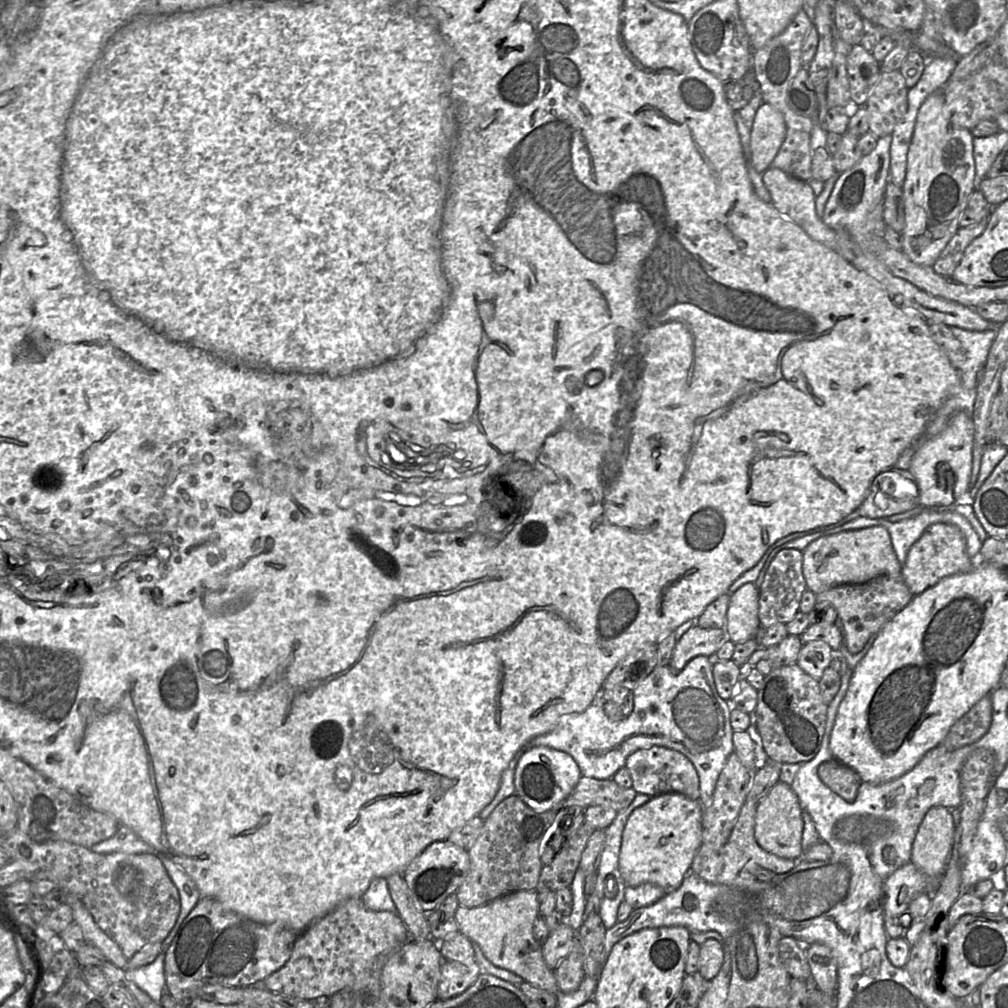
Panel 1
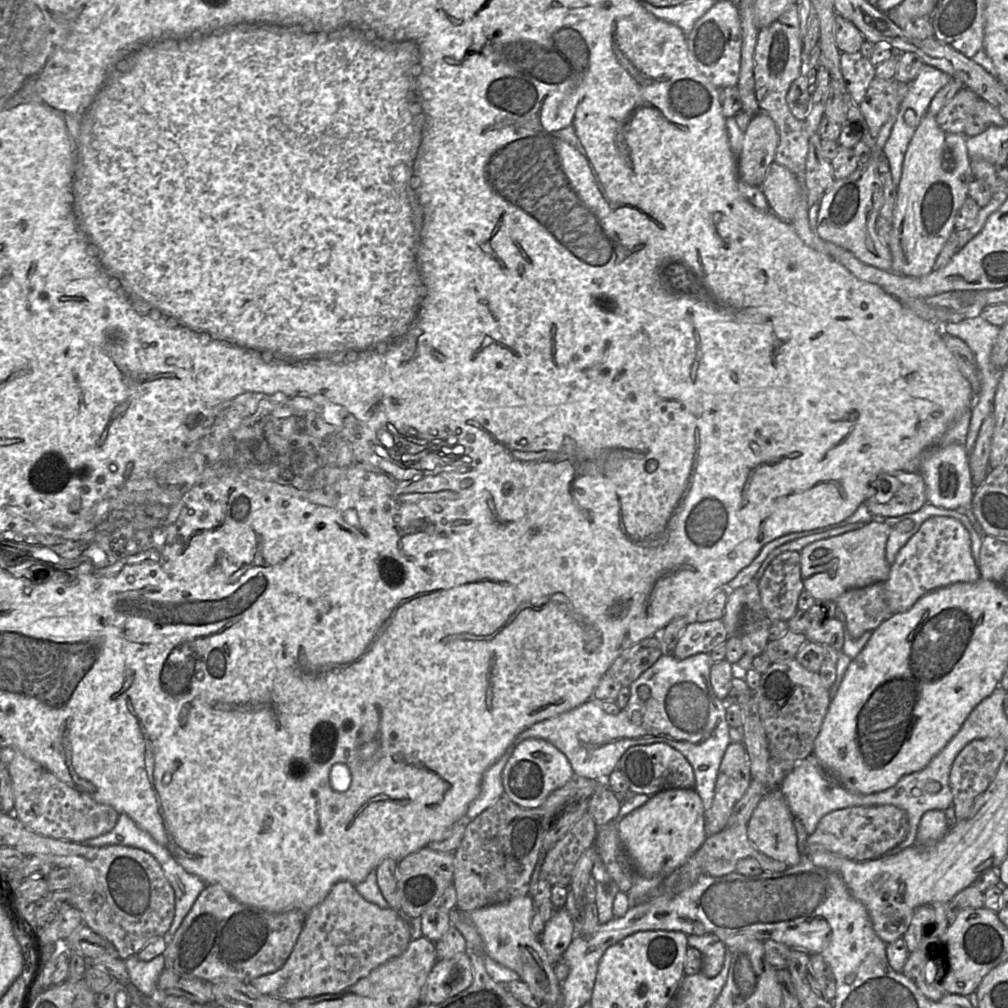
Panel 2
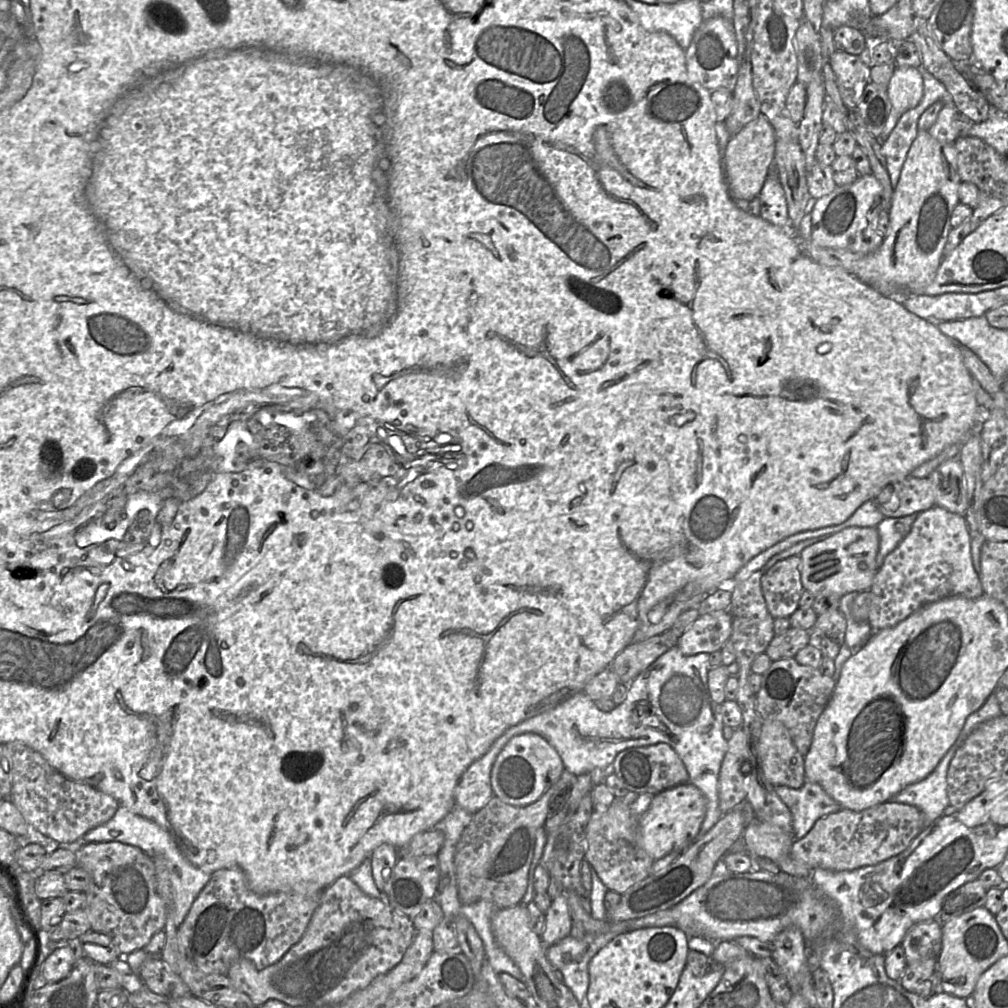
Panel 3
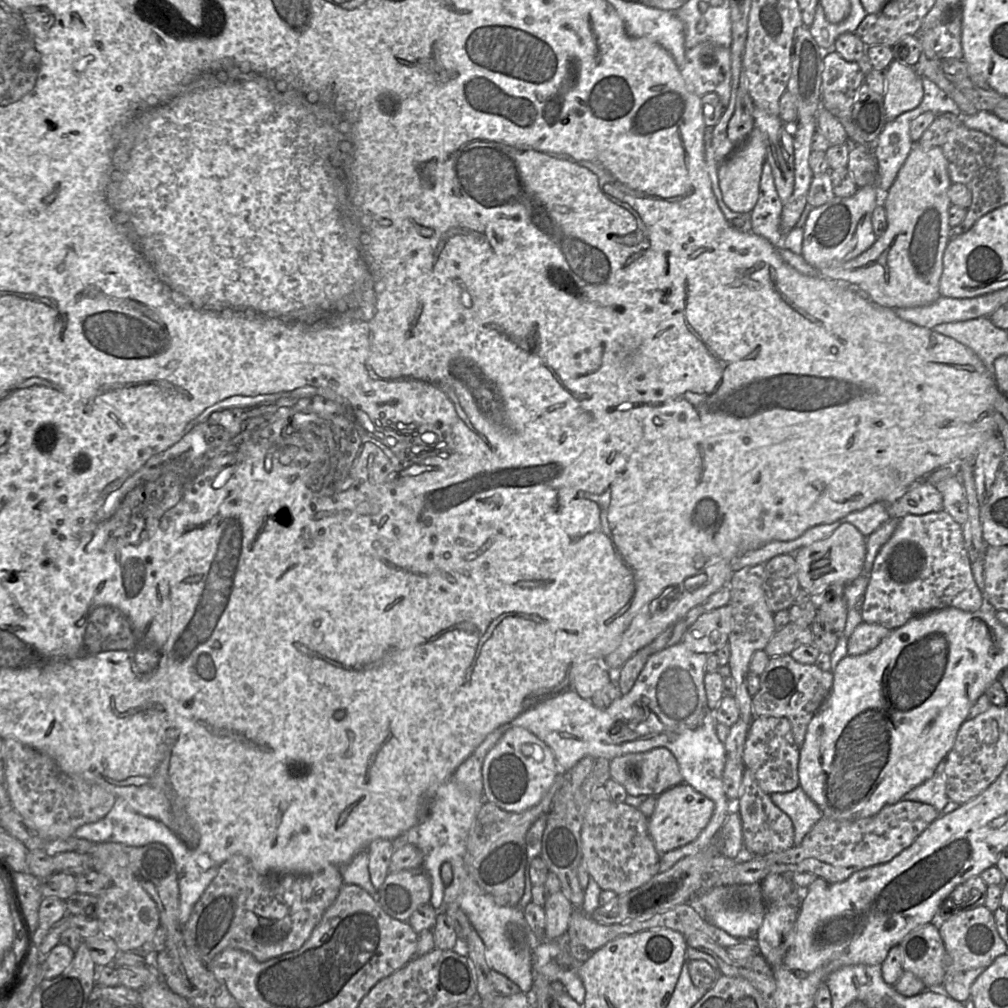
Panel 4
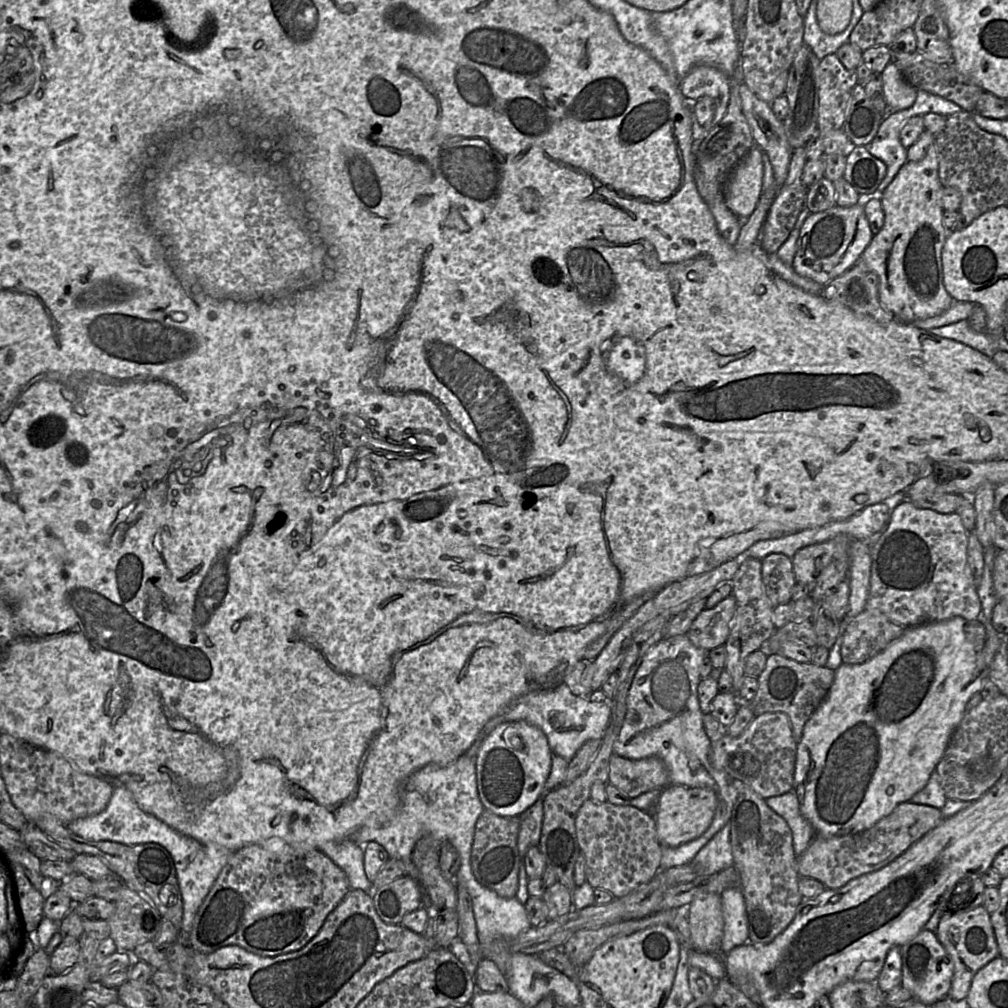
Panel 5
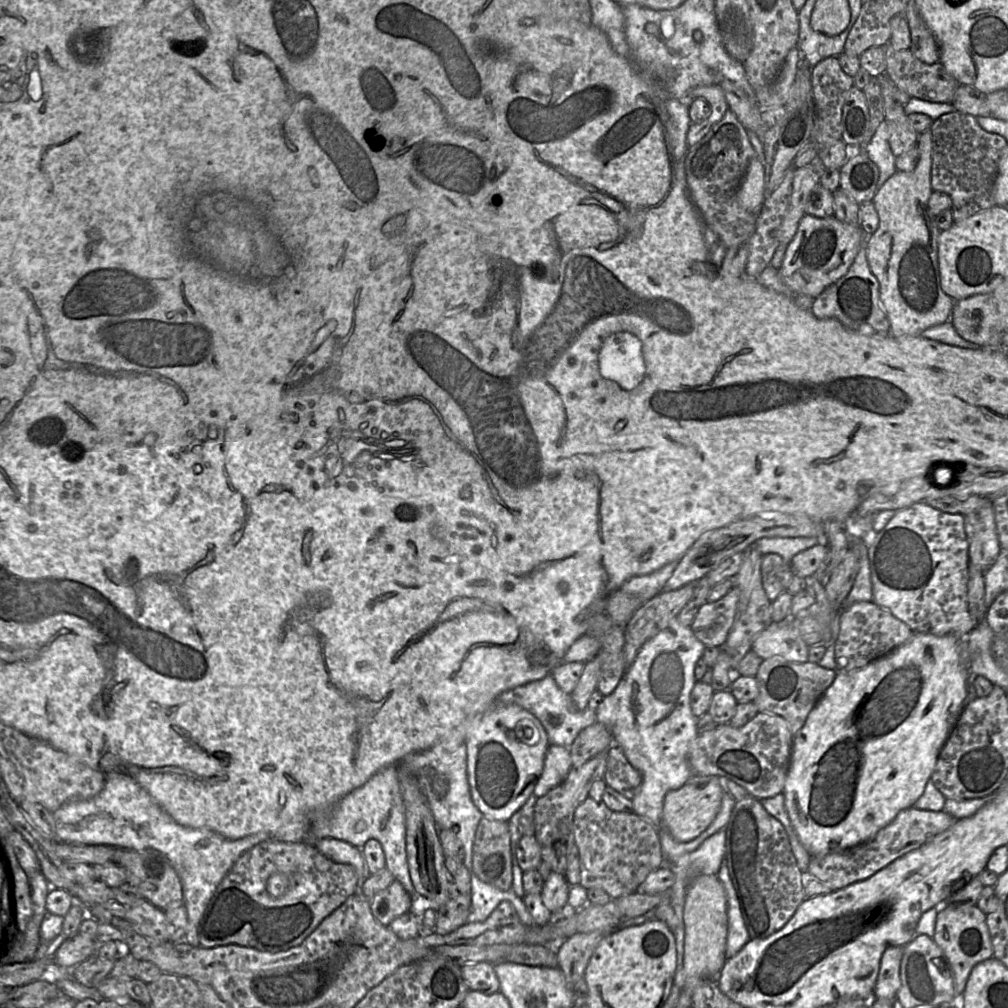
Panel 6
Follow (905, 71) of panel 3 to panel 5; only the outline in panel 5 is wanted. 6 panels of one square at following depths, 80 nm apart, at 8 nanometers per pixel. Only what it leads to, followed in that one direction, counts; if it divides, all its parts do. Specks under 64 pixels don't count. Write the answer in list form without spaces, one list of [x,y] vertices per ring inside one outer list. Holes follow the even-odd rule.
[[[892,62],[882,72],[882,88],[888,111],[891,112],[910,108],[918,94],[918,90],[905,80]]]

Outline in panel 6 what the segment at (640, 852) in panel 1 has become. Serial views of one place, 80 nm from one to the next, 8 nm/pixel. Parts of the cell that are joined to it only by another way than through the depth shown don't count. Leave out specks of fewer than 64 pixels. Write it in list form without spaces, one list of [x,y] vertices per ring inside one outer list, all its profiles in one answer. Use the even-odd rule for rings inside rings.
[[[716,775],[694,776],[664,798],[661,826],[680,842],[690,841],[704,832],[717,816],[723,797],[722,780]]]

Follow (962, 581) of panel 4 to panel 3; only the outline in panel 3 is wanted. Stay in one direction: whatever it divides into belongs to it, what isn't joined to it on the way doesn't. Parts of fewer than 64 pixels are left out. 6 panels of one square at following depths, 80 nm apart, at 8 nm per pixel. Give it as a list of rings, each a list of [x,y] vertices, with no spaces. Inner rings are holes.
[[[936,505],[920,512],[910,532],[885,557],[869,590],[872,602],[868,623],[873,632],[896,625],[929,603],[954,596],[978,598],[984,595],[972,564],[965,514],[959,515]]]

